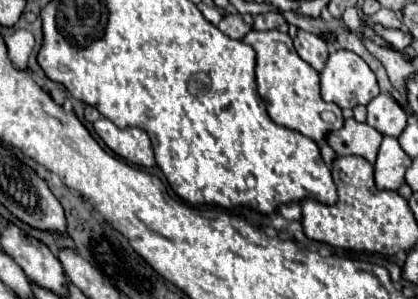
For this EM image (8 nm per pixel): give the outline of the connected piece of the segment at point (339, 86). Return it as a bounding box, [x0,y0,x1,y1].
[319,51,379,109]

